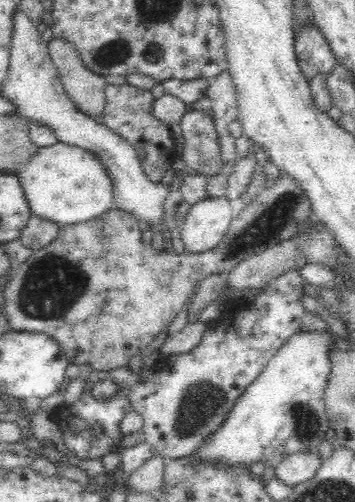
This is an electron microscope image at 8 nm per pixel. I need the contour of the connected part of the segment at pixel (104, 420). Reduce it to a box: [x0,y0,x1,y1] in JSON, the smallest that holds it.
[51,365,141,460]

